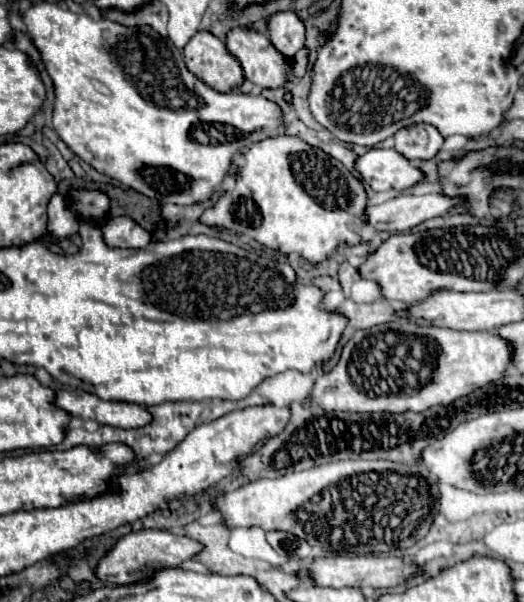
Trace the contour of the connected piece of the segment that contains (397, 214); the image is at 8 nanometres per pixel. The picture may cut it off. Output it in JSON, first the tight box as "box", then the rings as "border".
{"box":[365,193,459,231],"border":[[[401,193],[385,203],[367,205],[365,221],[377,231],[409,231],[415,225],[449,213],[459,199],[451,199],[443,193],[431,195],[407,195]]]}

